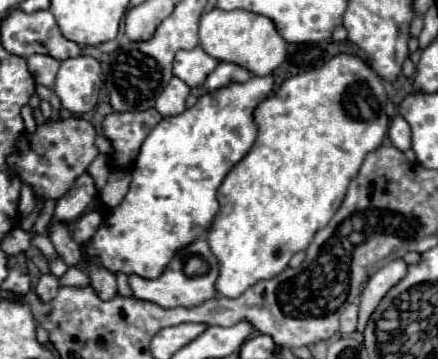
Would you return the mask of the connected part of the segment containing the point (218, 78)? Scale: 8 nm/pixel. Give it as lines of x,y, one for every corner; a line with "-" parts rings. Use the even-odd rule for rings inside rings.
220,62
216,66
216,70
206,78
204,88
212,92
212,90
224,88
232,82
248,82
250,78
252,78
252,74
246,68
242,68
238,64
232,64
232,62

